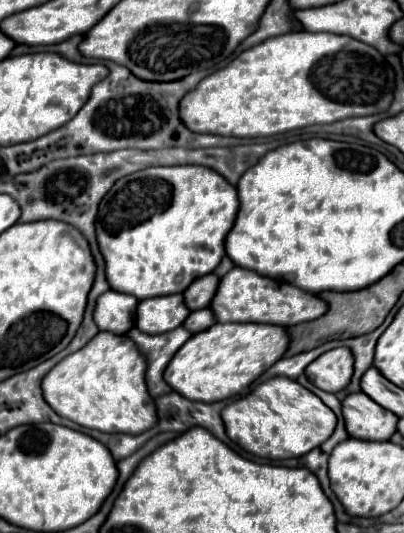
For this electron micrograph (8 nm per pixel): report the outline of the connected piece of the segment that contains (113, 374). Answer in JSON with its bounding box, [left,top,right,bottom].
[41,332,155,434]

